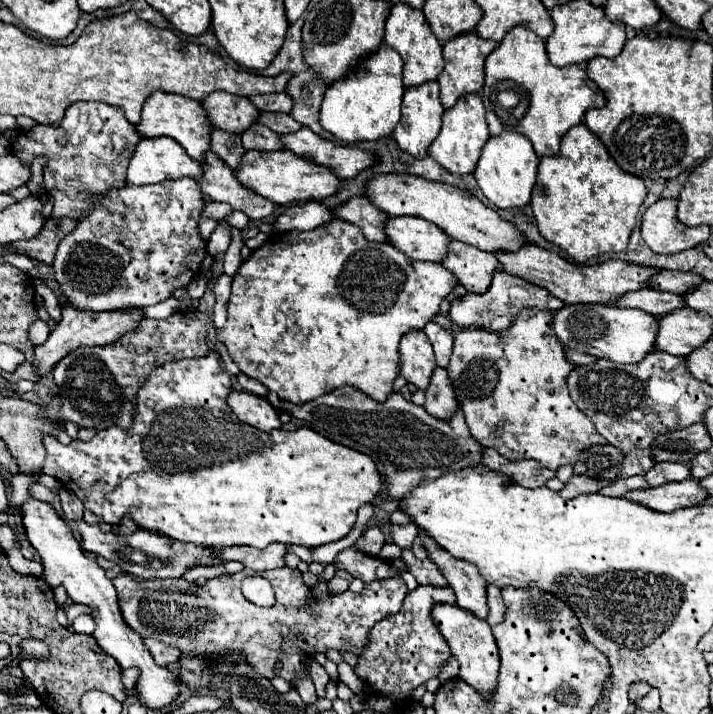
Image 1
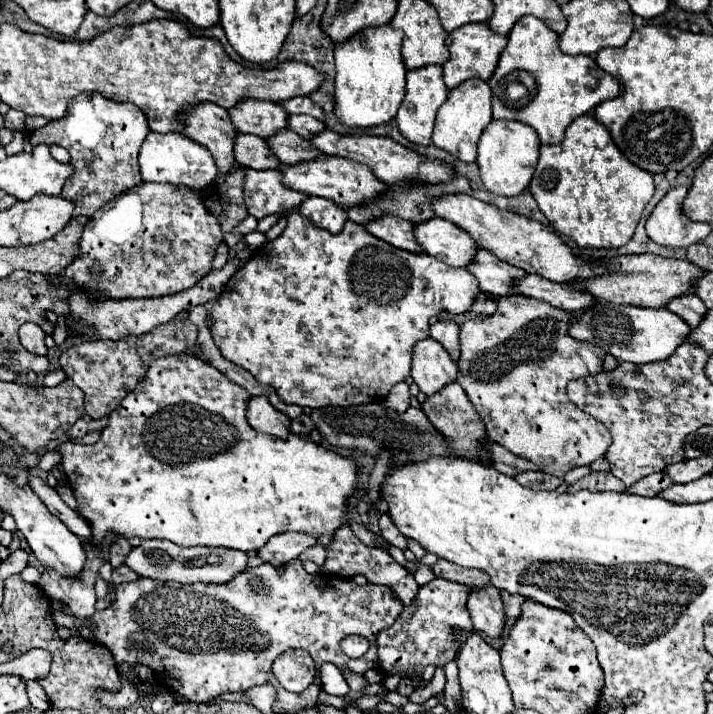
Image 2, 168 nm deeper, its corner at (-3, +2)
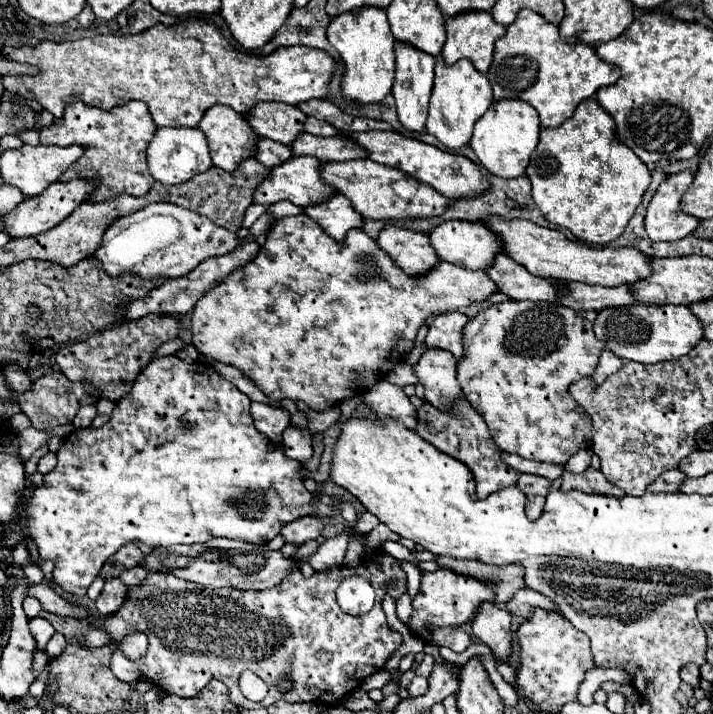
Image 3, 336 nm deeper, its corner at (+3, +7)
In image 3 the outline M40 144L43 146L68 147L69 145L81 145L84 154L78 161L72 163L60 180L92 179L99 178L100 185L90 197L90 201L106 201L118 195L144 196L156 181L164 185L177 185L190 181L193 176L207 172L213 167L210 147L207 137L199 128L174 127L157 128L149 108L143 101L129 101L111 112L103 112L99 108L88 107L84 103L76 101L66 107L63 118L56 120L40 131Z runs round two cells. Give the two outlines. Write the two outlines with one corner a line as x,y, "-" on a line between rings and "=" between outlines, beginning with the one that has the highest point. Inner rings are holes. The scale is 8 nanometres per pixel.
76,101
66,107
63,118
56,120
40,131
40,144
43,146
68,147
81,145
84,154
72,163
60,180
99,178
100,185
90,197
90,201
106,201
118,195
144,196
155,180
148,168
147,148
155,136
155,125
149,108
143,101
129,101
111,112
88,107
=
189,127
157,128
147,148
147,163
153,178
167,186
186,183
214,166
207,137
201,129

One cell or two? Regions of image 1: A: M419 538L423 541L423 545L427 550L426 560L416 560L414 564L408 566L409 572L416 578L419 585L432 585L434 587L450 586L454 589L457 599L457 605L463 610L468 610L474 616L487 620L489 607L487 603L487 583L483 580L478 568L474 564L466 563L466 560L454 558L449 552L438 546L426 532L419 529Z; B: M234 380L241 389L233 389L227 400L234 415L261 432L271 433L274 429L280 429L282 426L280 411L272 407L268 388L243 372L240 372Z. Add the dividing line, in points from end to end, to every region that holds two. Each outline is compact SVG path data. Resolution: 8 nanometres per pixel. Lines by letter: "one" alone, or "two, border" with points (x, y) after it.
A: two, border (427, 557), (440, 569), (449, 584)
B: two, border (241, 390), (255, 394), (269, 398)

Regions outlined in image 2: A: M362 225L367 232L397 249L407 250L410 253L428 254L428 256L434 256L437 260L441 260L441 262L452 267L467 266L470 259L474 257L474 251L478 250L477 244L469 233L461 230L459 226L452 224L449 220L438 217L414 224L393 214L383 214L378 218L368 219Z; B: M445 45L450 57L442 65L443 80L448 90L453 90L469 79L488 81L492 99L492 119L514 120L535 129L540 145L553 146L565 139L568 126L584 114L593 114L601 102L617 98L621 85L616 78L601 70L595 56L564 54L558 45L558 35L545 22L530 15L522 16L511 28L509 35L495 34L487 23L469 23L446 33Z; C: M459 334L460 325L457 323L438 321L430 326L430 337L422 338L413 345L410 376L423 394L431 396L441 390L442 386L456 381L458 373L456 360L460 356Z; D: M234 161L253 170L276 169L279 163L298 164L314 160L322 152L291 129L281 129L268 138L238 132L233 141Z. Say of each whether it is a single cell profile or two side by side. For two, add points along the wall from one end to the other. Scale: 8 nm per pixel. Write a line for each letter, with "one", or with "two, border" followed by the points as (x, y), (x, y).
A: two, border (414, 224), (412, 233), (423, 252)
B: two, border (508, 35), (492, 74), (487, 80)
C: two, border (429, 337), (432, 337), (455, 361)
D: two, border (266, 139), (265, 144), (268, 149), (280, 162)

